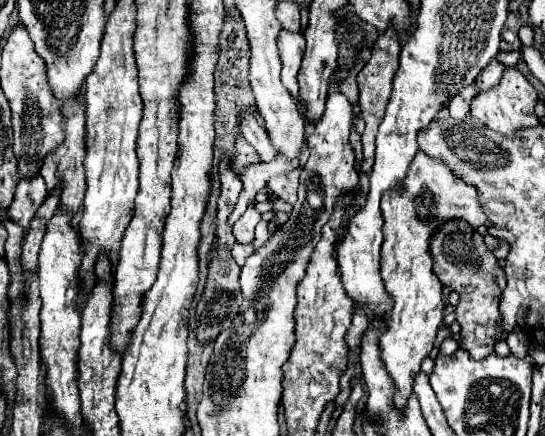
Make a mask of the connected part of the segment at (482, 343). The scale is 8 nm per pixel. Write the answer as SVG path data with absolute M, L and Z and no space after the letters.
M453 219L447 221L431 241L433 271L439 281L461 295L459 305L455 307L457 323L461 325L461 349L469 351L475 359L483 359L493 353L495 341L503 339L499 299L505 287L505 273L499 267L495 255L483 243L483 237L469 227L467 223Z

